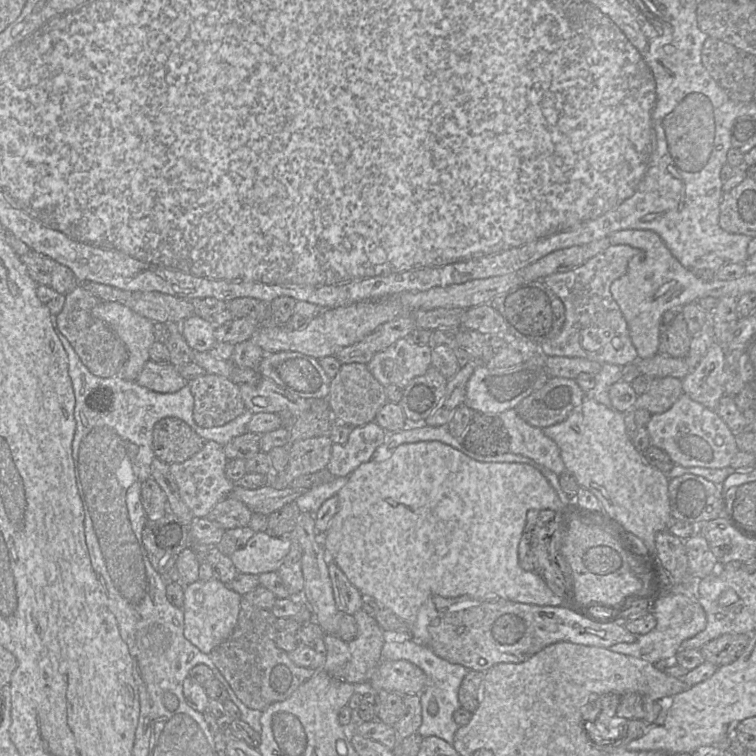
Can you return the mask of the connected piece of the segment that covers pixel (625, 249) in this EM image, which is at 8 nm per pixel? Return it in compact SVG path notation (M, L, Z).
M628 245L609 246L607 249L592 257L582 266L565 273L556 273L545 277L542 281L563 302L565 307L565 322L560 335L540 345L540 351L545 356L558 356L569 358L584 358L600 364L626 366L638 360L627 322L613 299L610 287L612 283L624 276L628 269L630 259L641 253Z

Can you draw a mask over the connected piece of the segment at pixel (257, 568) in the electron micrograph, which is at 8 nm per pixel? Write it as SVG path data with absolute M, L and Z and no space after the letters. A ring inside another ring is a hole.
M264 531L257 532L243 548L236 550L230 559L237 571L242 574L277 572L290 551L292 538L271 537Z

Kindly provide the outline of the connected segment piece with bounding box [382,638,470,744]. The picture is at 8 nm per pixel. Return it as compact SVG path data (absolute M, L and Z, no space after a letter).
M387 638L382 648L384 660L407 660L420 669L428 677L428 685L419 694L422 706L422 723L417 731L423 738L437 736L452 744L455 733L460 727L453 719L454 712L461 707L458 691L465 675L470 671L461 664L451 663L437 656L428 646L413 639L397 642Z

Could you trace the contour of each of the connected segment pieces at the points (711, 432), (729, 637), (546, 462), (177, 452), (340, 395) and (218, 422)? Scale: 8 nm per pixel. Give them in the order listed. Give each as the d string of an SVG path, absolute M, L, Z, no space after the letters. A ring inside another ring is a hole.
M684 393L668 411L653 414L645 428L650 435L651 446L665 451L676 465L683 467L725 468L730 466L739 451L735 434L725 422L714 411Z
M727 633L709 641L700 650L705 661L721 667L739 658L750 640L751 634Z
M516 409L506 410L498 416L510 437L510 453L528 457L557 475L565 471L558 445L541 428L524 421Z
M166 417L159 420L152 431L155 457L167 463L181 463L200 451L205 440L183 420Z
M342 364L331 380L327 403L335 423L355 428L374 422L377 412L388 402L385 387L370 373L367 365Z
M204 374L188 382L194 398L193 418L204 428L223 426L245 410L239 386L214 374Z

